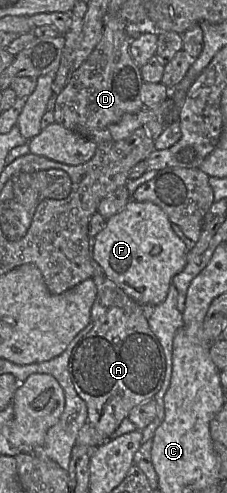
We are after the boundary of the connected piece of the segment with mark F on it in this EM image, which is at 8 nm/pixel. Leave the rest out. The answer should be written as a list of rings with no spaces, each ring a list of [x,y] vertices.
[[[131,199],[120,212],[107,219],[105,228],[94,237],[95,261],[108,278],[140,305],[162,303],[167,297],[173,277],[188,263],[186,245],[172,230],[171,224],[167,214],[158,205],[150,201]]]

